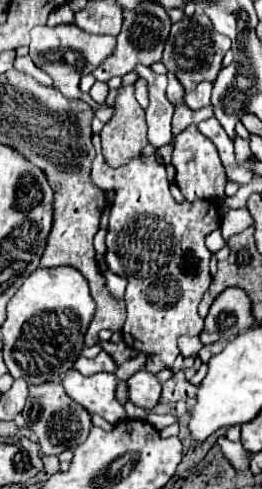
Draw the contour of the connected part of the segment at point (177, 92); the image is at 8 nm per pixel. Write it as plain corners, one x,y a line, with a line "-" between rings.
169,79
169,85
167,85
167,99
173,103
173,107
183,107
183,105
177,105
177,101
181,101
183,97
183,87
179,85
177,79

